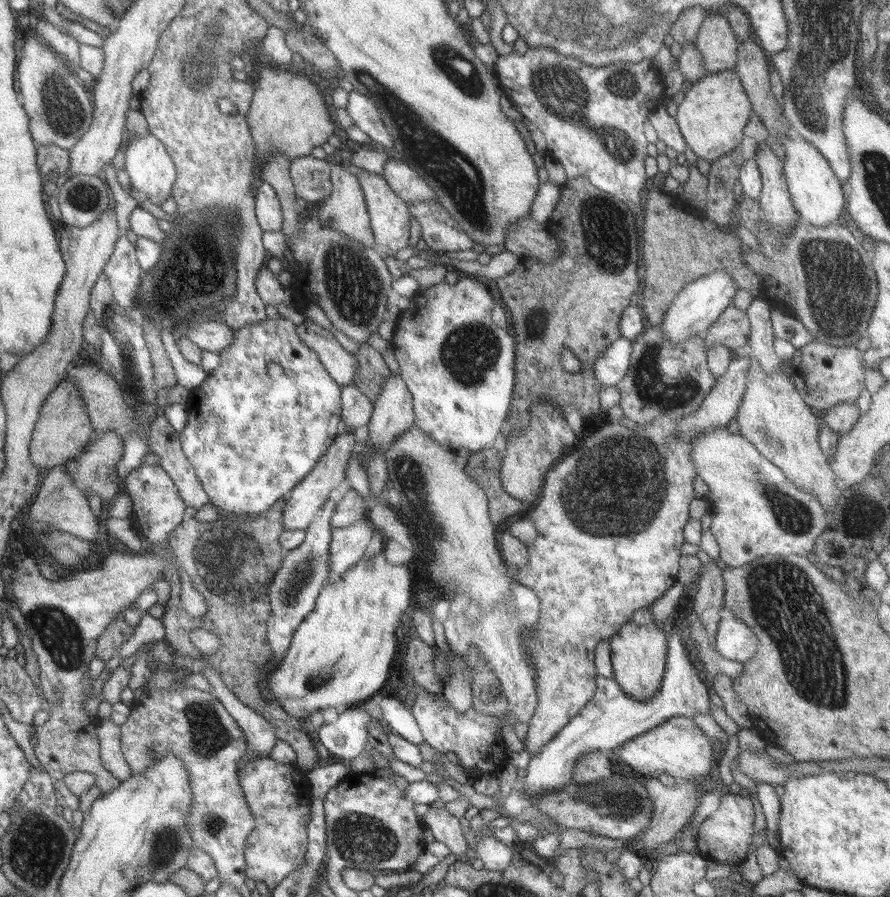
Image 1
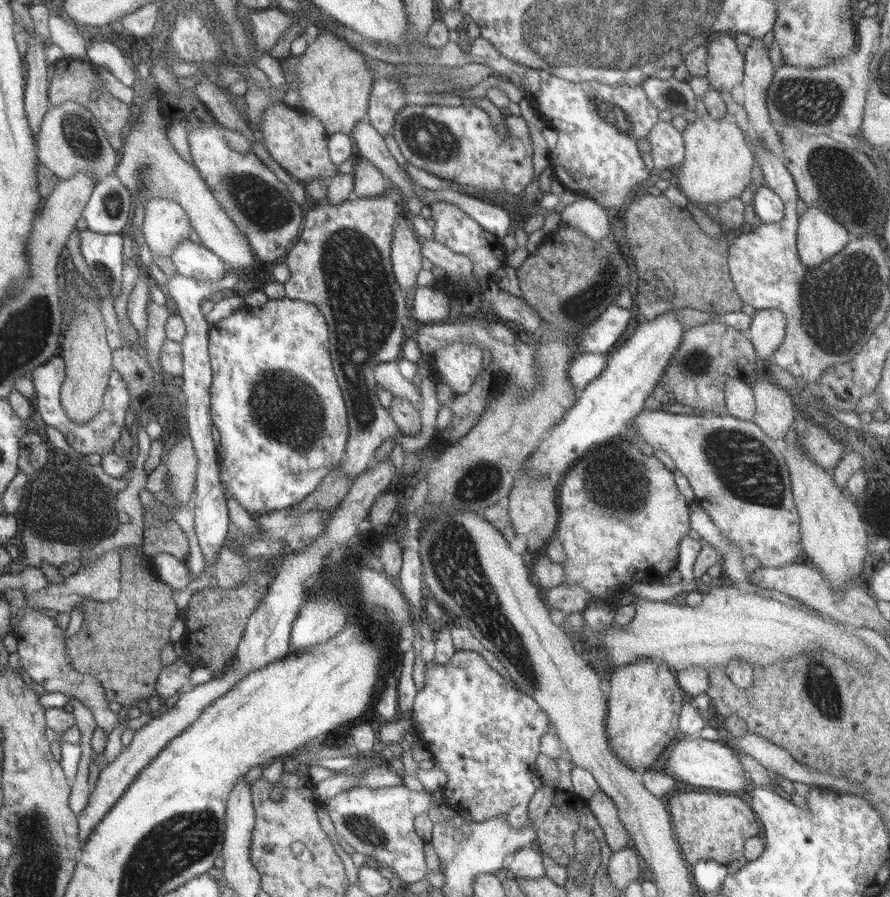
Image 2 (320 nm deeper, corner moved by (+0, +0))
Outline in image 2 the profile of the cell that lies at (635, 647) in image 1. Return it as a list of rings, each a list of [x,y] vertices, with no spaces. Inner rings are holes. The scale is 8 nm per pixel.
[[[640,659],[609,675],[606,735],[611,751],[628,768],[653,768],[658,756],[678,738],[678,719],[686,692],[677,680],[677,674],[658,659]]]

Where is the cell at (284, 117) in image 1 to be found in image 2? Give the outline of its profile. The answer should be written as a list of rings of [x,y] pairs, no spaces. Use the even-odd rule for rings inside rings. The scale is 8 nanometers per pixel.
[[[322,28],[319,35],[309,41],[303,55],[290,55],[280,61],[285,72],[294,71],[300,75],[302,84],[297,92],[302,102],[297,109],[319,118],[326,126],[328,135],[344,133],[350,136],[358,120],[368,117],[370,88],[376,81],[367,64],[370,59],[332,29]]]

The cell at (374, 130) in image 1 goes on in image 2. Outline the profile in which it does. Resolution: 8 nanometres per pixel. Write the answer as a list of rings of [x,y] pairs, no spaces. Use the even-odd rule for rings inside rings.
[[[409,103],[397,114],[395,128],[390,134],[399,145],[400,152],[412,166],[440,178],[448,185],[452,181],[460,186],[471,186],[478,196],[485,196],[493,201],[498,193],[522,195],[528,184],[534,181],[533,140],[527,122],[515,115],[503,118],[509,137],[503,137],[491,123],[490,115],[482,108],[459,104],[451,107],[437,105],[416,105]]]

